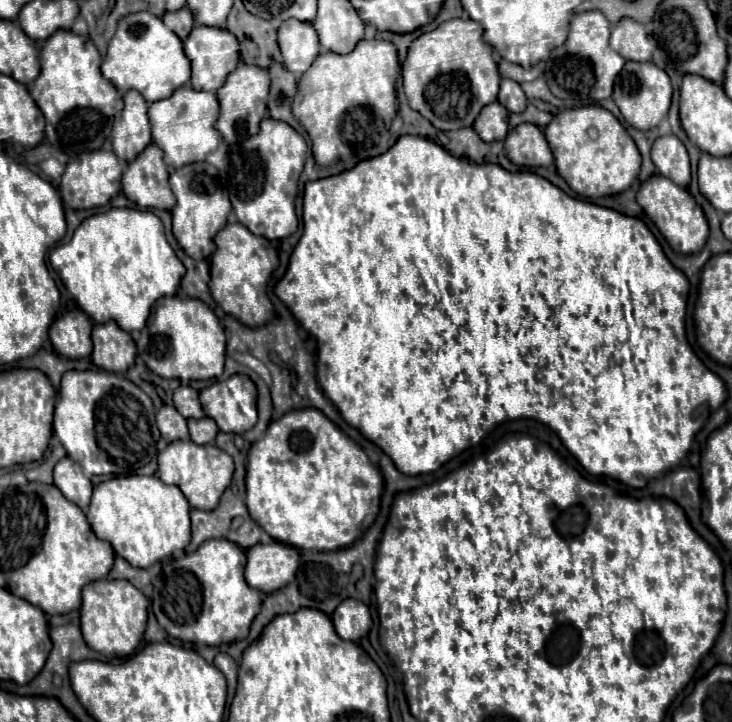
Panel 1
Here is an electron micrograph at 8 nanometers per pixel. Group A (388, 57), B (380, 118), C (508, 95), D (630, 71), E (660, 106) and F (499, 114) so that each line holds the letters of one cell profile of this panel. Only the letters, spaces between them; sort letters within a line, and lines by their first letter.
A B
C
D E
F

